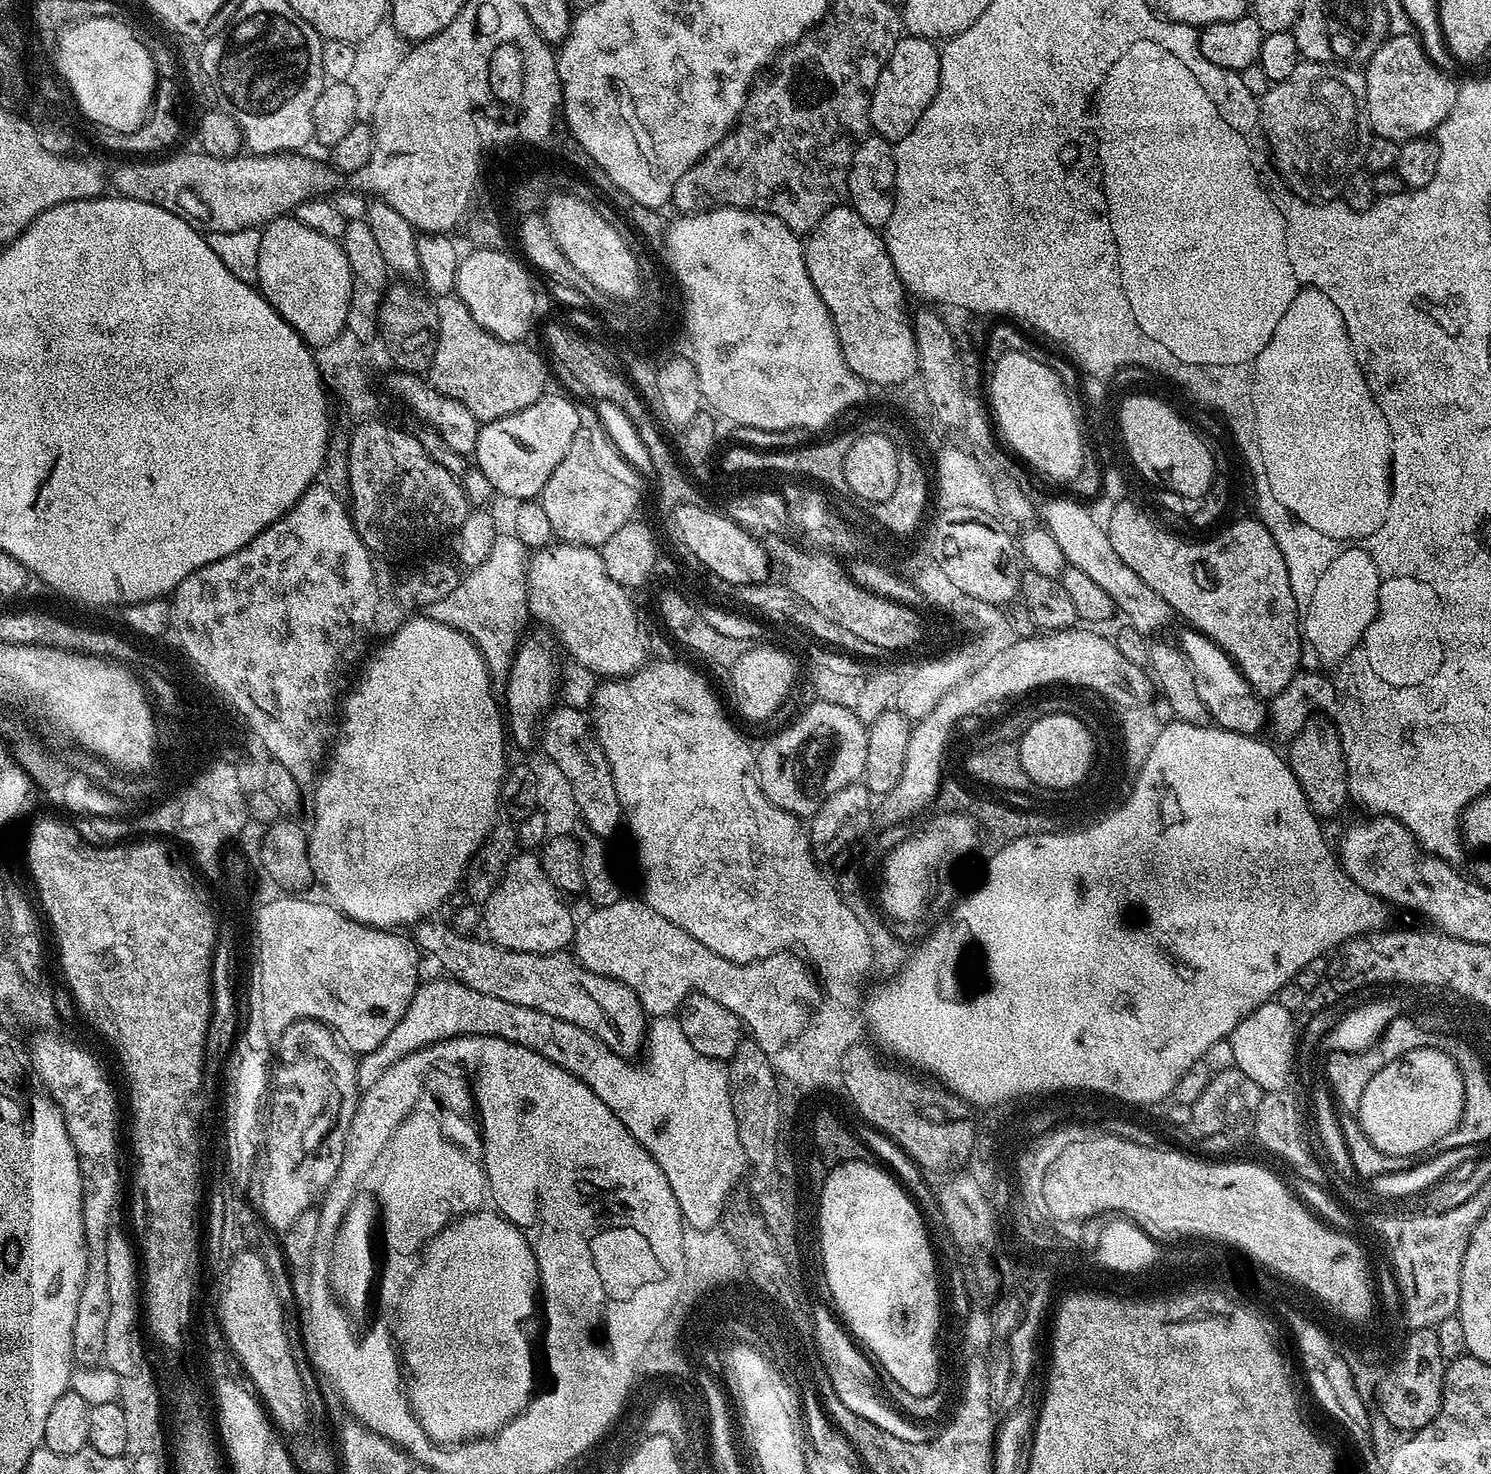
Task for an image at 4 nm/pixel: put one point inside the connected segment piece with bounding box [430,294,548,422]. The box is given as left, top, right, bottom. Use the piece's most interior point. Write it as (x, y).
(491, 377)

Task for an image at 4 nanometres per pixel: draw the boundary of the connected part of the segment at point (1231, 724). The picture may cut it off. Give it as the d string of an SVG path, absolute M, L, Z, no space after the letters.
M1186 628L1178 640L1178 646L1187 654L1192 664L1197 693L1215 725L1244 735L1260 733L1262 726L1265 727L1268 722L1267 705L1253 692L1252 684L1245 679L1232 657L1207 635L1193 628Z

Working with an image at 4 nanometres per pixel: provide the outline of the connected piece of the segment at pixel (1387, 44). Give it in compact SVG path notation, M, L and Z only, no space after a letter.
M1389 35L1380 49L1367 57L1368 68L1363 69L1366 82L1366 114L1370 118L1370 126L1375 135L1397 142L1413 140L1415 136L1428 136L1435 133L1440 123L1450 114L1456 101L1450 76L1441 71L1428 60L1423 46L1415 35Z

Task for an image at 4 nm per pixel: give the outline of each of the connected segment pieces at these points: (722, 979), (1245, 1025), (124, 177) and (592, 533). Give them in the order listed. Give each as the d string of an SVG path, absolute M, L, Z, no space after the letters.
M621 898L613 904L601 904L593 909L581 924L579 921L575 925L576 960L594 974L609 976L628 986L637 995L649 1017L671 1016L688 996L693 996L696 992L706 994L706 998L714 998L718 1006L726 1006L726 1010L733 1012L741 1025L747 1026L747 1029L749 1026L752 1030L751 1037L761 1050L768 1057L776 1058L787 1044L795 1045L803 1037L812 1015L822 1004L822 988L813 969L795 951L776 952L764 960L754 961L753 964L739 964L722 958L722 954L714 954L710 946L702 946L698 938L686 934L686 930L674 926L674 922L662 918L662 914L644 903L643 899Z
M1276 999L1258 1006L1232 1031L1231 1042L1234 1046L1234 1062L1258 1086L1265 1090L1281 1090L1286 1087L1294 1076L1294 1061L1296 1055L1292 1051L1291 1039L1298 1034L1297 1017L1286 1006Z
M202 151L184 152L181 156L163 158L144 158L141 164L124 164L121 168L111 169L110 184L117 193L128 196L132 200L150 202L154 206L162 206L194 227L205 233L240 232L244 229L255 229L269 220L291 213L299 204L307 200L315 200L325 194L337 191L337 173L327 163L319 164L316 160L304 156L308 154L277 154L274 156L257 156L241 154L228 160L207 156Z
M581 426L574 434L574 442L570 442L570 450L566 450L566 458L562 458L562 462L558 462L558 470L554 470L554 474L550 474L550 482L546 482L546 486L541 490L538 502L542 506L542 510L546 510L546 518L550 518L550 526L552 527L553 537L557 541L565 544L587 544L588 547L599 549L600 545L606 542L606 538L610 538L610 534L614 534L617 530L622 530L622 526L626 526L637 515L636 512L640 508L640 503L644 500L644 484L640 473L634 470L634 466L630 466L630 462L626 462L626 458L616 447L614 442L610 442L610 438L604 433L603 428L599 426Z

